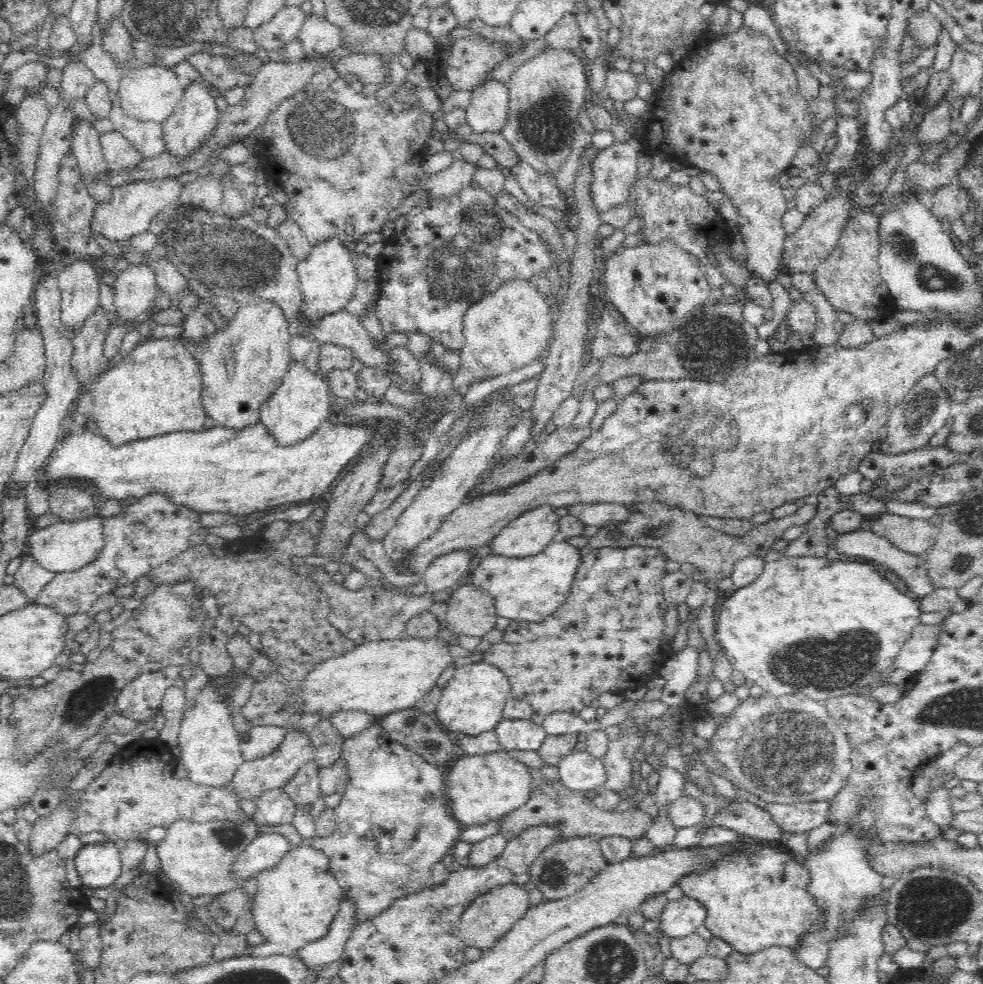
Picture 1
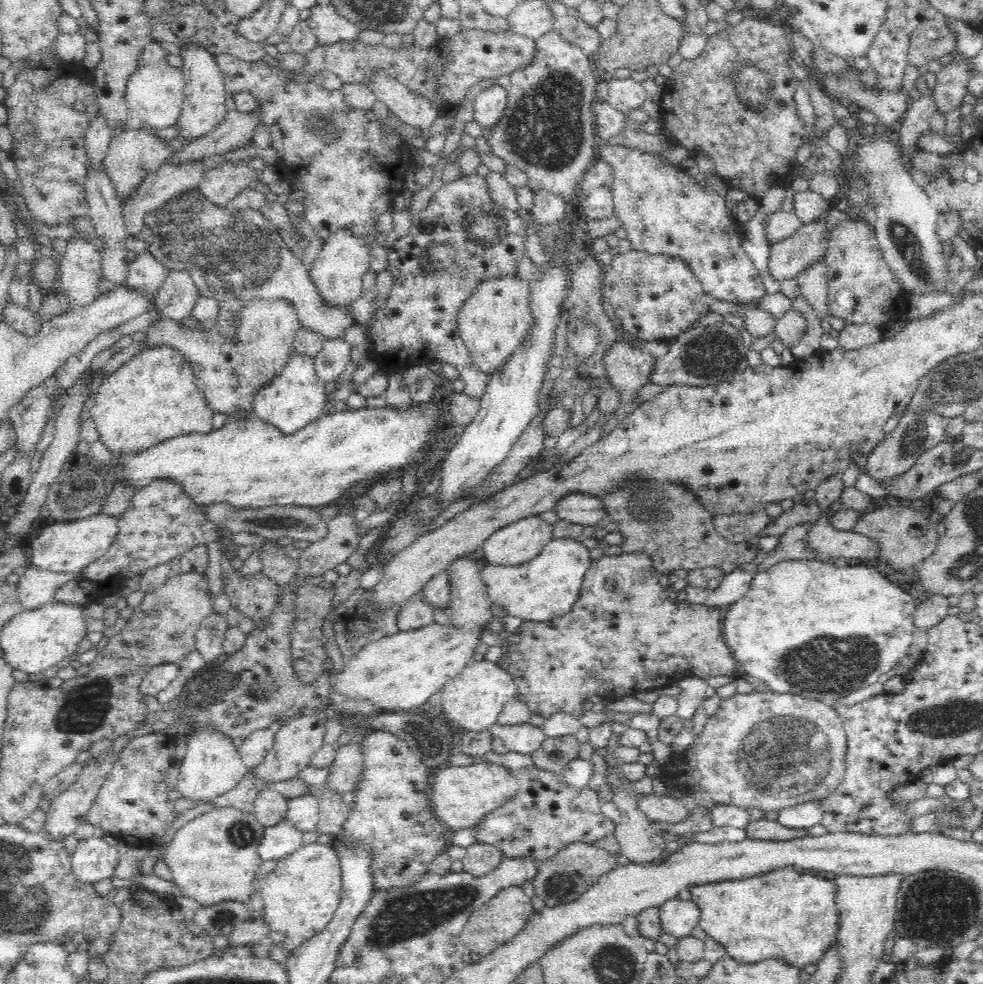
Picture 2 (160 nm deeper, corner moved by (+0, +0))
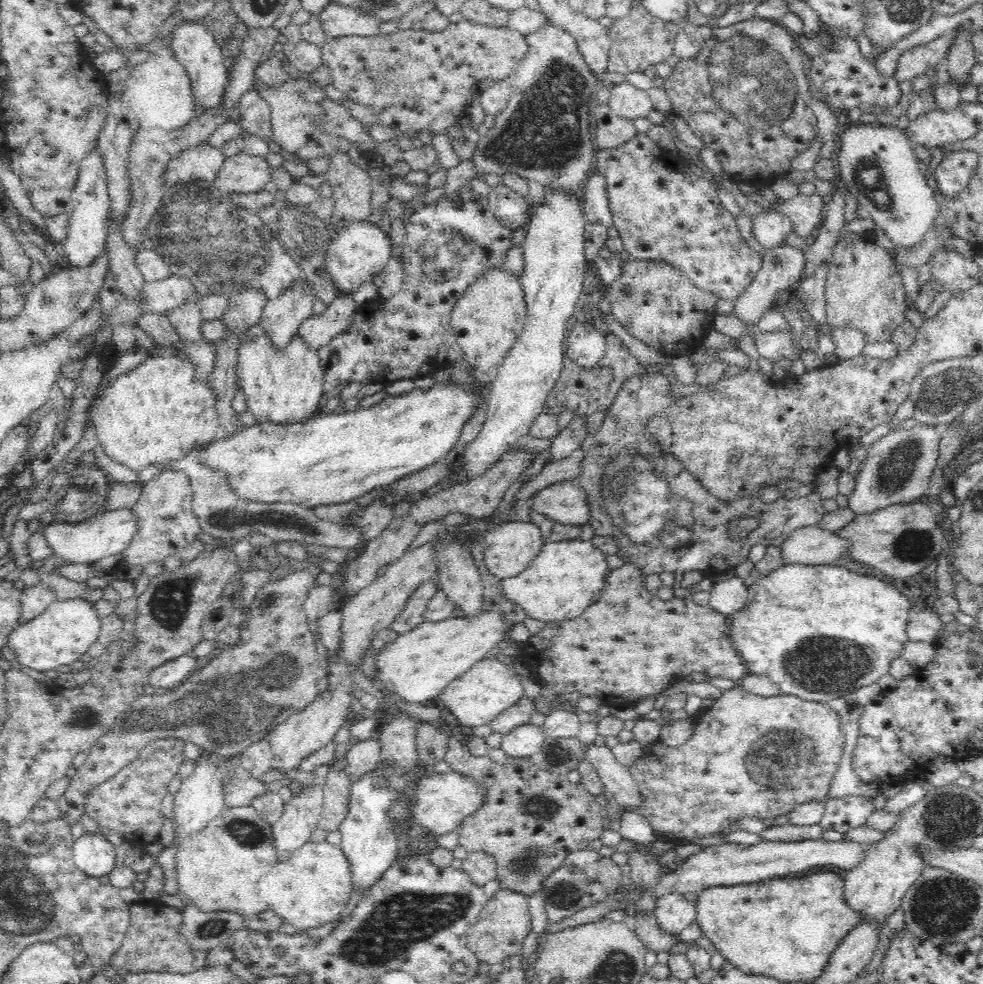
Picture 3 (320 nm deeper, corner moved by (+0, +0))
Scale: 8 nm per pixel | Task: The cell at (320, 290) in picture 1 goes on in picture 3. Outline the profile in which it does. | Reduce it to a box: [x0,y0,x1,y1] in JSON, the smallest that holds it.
[323,220,393,295]

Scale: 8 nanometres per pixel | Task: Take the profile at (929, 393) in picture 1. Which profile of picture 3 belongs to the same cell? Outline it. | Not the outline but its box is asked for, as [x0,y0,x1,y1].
[849,423,942,514]

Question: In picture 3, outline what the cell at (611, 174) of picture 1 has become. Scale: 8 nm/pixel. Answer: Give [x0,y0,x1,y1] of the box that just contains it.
[581,171,613,227]

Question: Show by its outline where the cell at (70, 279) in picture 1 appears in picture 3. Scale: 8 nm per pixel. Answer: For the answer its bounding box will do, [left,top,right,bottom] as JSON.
[62,144,110,269]

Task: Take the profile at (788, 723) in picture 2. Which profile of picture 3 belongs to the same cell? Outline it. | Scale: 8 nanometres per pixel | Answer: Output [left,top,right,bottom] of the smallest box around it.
[629,684,845,842]

